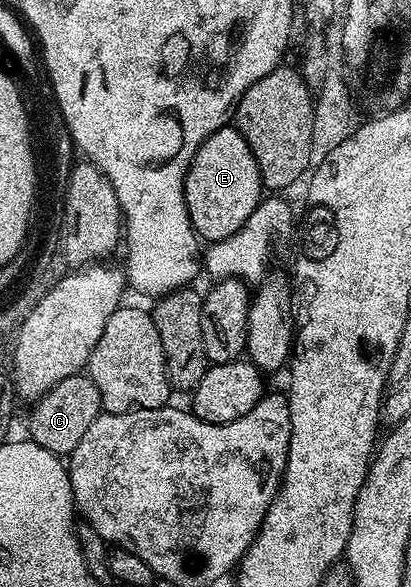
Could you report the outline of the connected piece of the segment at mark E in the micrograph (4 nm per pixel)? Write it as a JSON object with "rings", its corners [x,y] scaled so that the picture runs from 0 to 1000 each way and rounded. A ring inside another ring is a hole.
{"rings":[[[574,215],[535,216],[474,261],[450,298],[450,341],[470,392],[491,409],[530,414],[596,385],[640,337],[630,281]]]}

